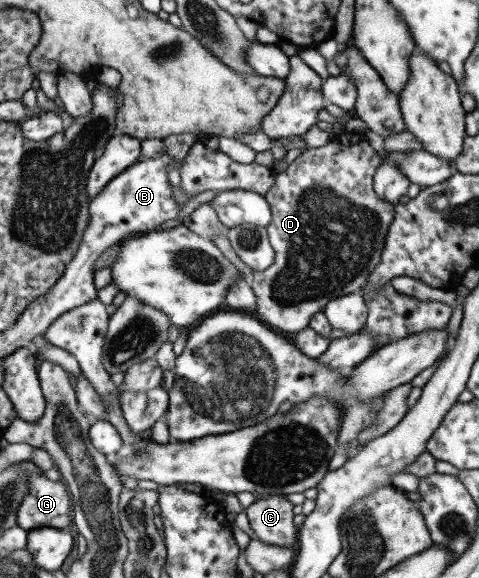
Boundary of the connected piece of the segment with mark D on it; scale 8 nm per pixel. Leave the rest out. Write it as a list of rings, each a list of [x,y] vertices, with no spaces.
[[[342,132],[340,141],[307,148],[282,173],[274,175],[270,189],[263,195],[270,208],[270,221],[265,230],[274,259],[264,271],[253,272],[250,283],[255,295],[252,315],[272,330],[292,338],[308,326],[310,317],[321,312],[328,301],[362,291],[366,277],[380,261],[388,223],[394,215],[393,205],[372,191],[374,170],[380,164],[380,158],[380,153],[370,148],[365,137]]]

